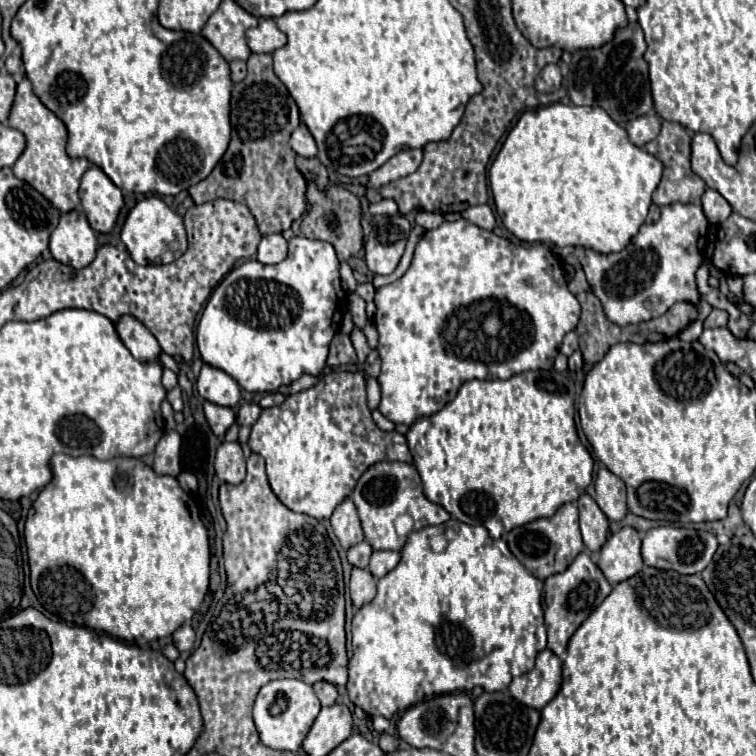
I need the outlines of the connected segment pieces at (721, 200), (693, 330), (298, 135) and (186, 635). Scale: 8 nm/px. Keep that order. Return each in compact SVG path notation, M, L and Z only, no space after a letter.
M708 188L702 196L702 208L704 208L704 214L706 218L712 222L712 224L722 224L722 220L726 220L730 214L732 214L732 206L726 202L726 198Z
M694 320L692 324L688 324L680 334L676 334L676 338L684 340L684 342L692 342L702 334L702 320Z
M300 124L300 126L292 132L290 148L292 148L298 156L304 156L304 158L316 156L316 144L314 144L314 138L312 138L310 130L308 130L304 124Z
M184 624L184 626L180 626L180 628L172 634L172 638L174 638L174 646L176 646L180 652L184 652L184 650L192 650L196 634L194 634L194 630L192 630L190 624Z

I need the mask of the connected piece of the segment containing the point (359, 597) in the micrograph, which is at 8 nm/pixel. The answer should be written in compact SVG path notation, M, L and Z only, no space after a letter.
M354 568L352 576L350 576L350 596L356 608L362 608L362 604L368 604L370 600L374 600L374 592L376 592L376 578L370 576L368 570L362 568Z

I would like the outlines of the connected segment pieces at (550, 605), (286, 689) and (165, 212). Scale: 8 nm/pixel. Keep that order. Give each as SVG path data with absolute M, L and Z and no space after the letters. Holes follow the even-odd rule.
M584 552L576 556L576 560L560 574L546 578L544 582L544 622L548 628L548 648L562 658L566 654L566 644L578 626L602 604L602 600L610 594L612 586L600 572L600 568L592 562L592 558Z
M272 680L260 688L254 702L254 722L260 734L260 740L274 750L296 752L306 738L310 726L314 724L320 712L320 702L310 684L302 680Z
M148 196L144 200L140 200L126 218L126 224L122 228L122 242L126 244L126 250L130 252L132 260L136 264L170 264L174 262L178 256L182 256L188 248L186 242L186 230L184 230L184 220L166 206L166 202L162 202L158 196ZM178 238L180 240L180 250L178 254L170 250L170 242Z

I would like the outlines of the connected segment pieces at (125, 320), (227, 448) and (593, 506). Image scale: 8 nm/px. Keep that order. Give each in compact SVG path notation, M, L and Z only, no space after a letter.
M124 314L120 316L116 322L116 332L120 336L120 340L126 344L126 348L142 362L150 362L150 360L158 360L160 354L160 344L158 340L148 332L148 328L138 322L134 316Z
M222 442L214 460L216 474L226 484L240 484L246 476L246 460L238 442Z
M588 494L580 496L578 510L580 510L580 532L584 546L592 552L600 552L600 548L608 538L608 518L598 508L594 498Z

